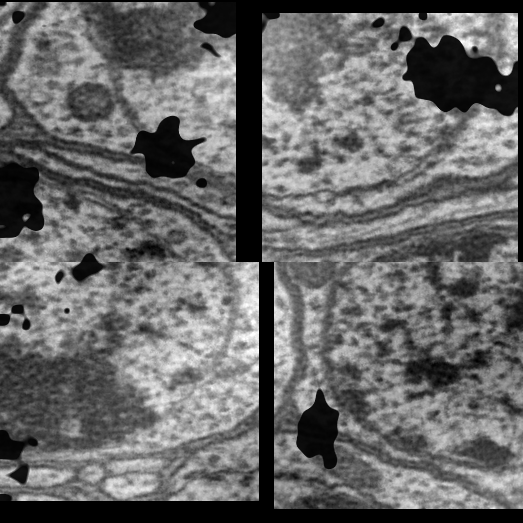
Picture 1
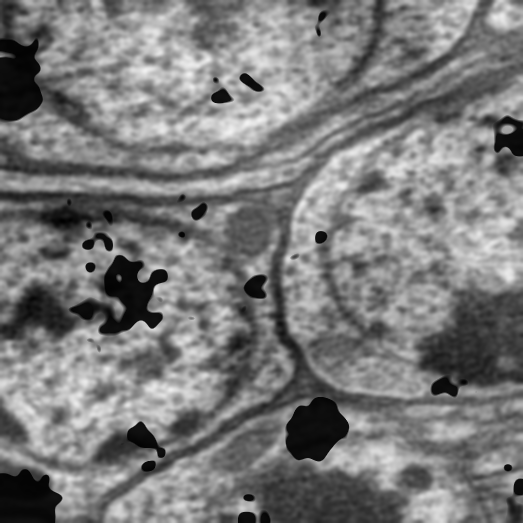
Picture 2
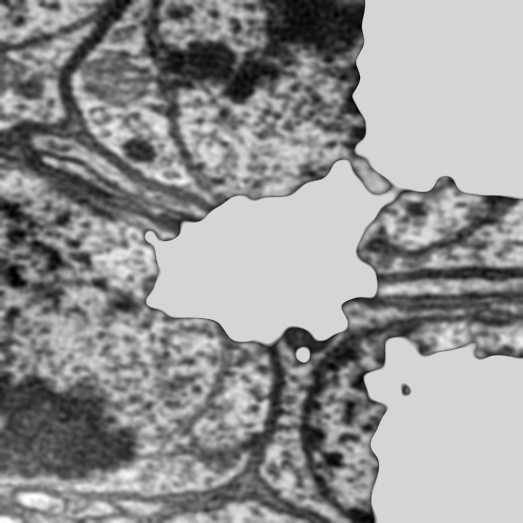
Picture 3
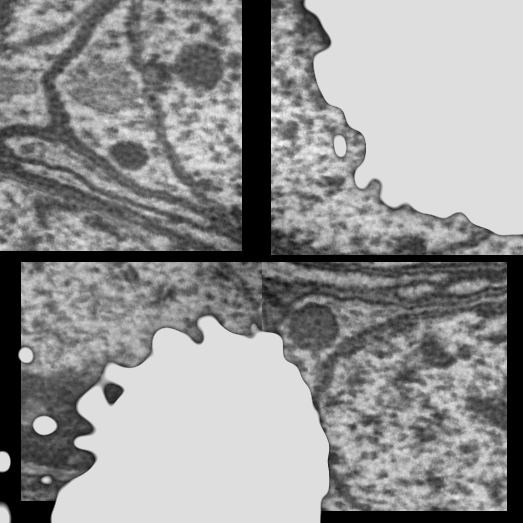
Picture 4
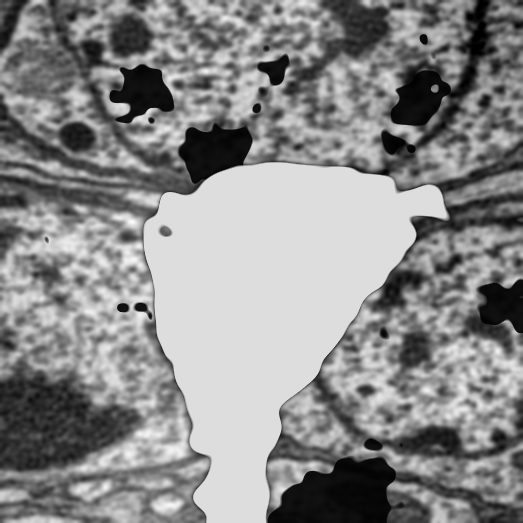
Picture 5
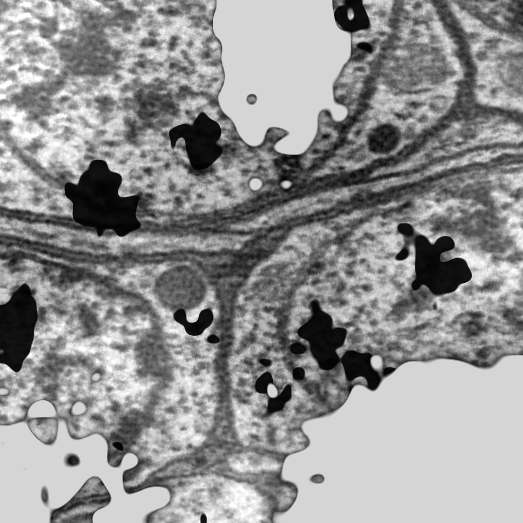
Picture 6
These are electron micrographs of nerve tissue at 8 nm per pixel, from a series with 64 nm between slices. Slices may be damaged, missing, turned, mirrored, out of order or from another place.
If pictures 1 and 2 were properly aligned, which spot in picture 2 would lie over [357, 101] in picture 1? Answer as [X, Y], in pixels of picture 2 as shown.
[159, 57]

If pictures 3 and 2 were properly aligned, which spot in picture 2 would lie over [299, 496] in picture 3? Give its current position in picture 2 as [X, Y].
[252, 398]

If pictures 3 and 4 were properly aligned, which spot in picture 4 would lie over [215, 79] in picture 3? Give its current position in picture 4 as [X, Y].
[201, 78]

